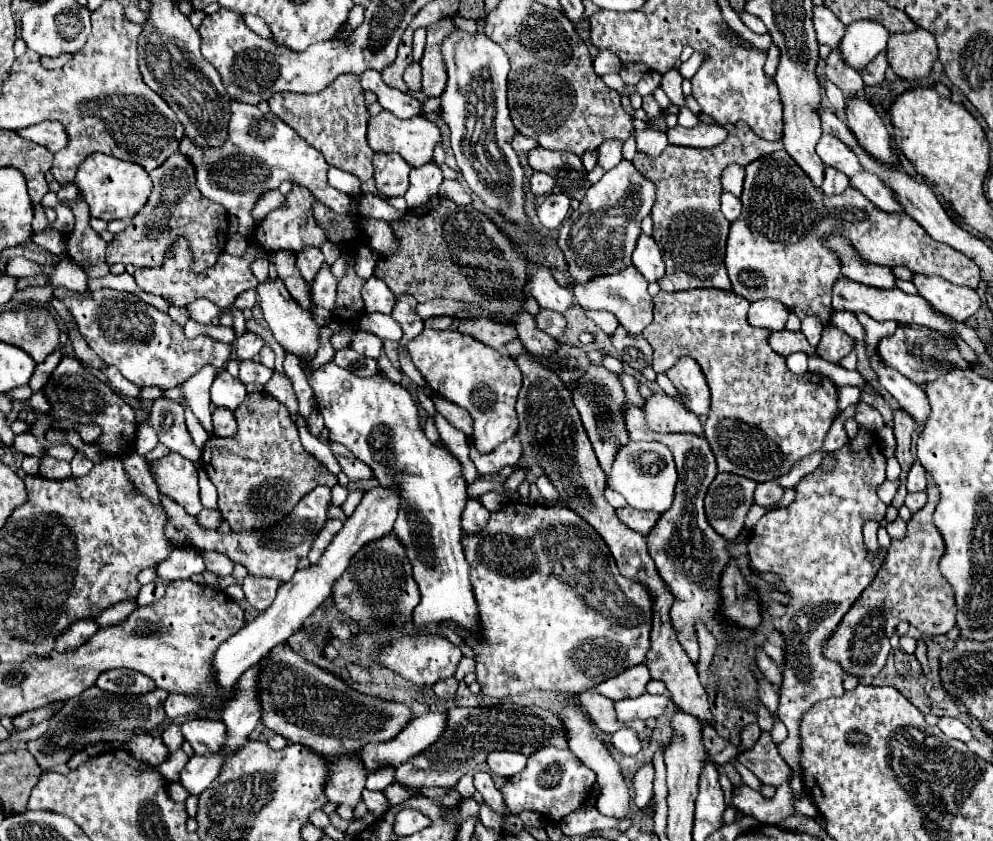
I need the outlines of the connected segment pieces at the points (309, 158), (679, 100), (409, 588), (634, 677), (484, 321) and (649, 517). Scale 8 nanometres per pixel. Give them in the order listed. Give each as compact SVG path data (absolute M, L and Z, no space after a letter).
M231 103L231 133L227 139L227 145L223 149L197 149L197 145L191 145L191 141L183 139L179 145L179 151L185 153L191 163L197 167L197 185L199 191L215 201L221 203L229 215L235 215L239 220L238 232L250 237L255 229L255 221L251 217L251 209L255 207L257 199L273 189L279 189L281 181L291 181L295 185L307 187L313 195L317 195L329 209L333 209L339 215L347 215L351 209L353 199L331 187L327 181L329 165L321 151L307 145L303 137L299 137L287 123L283 123L273 113L261 115L255 105Z
M671 69L663 75L663 81L661 81L661 89L665 91L665 95L669 97L669 101L677 107L683 107L685 101L683 101L683 91L681 91L681 83L683 83L683 77L677 69Z
M385 535L377 541L371 541L351 557L345 573L331 587L335 607L351 617L361 633L373 631L403 631L405 623L411 619L413 607L419 603L419 587L413 579L411 561L407 557L405 545L393 535Z
M639 663L631 669L625 669L621 675L603 681L603 685L599 685L597 691L613 701L619 701L627 697L639 697L645 691L649 681L651 681L651 675L647 665Z
M479 317L479 319L465 319L465 321L453 319L451 325L455 331L463 325L463 333L483 341L485 345L497 351L503 351L505 343L517 339L517 329L509 321L495 321L495 319Z
M625 507L625 509L617 509L617 517L627 525L631 527L633 531L641 533L641 535L649 535L649 531L657 525L659 521L659 513L651 513L651 511L639 511L639 509L631 509L631 507Z

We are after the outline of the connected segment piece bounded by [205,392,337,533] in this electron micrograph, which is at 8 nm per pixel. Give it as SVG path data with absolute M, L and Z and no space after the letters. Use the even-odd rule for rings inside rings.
M266 392L248 394L239 409L235 409L235 417L239 421L239 433L235 433L233 437L217 437L207 441L207 449L211 453L209 463L213 469L205 469L219 491L219 511L229 521L235 533L265 531L283 521L291 513L291 509L295 509L295 505L317 485L337 485L337 475L321 467L315 457L303 449L297 427L289 419L289 409L281 401Z

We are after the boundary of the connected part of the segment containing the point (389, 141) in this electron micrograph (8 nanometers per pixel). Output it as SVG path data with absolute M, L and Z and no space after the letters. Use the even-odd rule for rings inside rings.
M381 111L381 115L369 119L369 129L367 129L367 139L369 139L369 147L373 151L395 151L399 153L407 163L411 163L413 167L421 167L431 163L433 159L433 149L435 145L441 145L443 137L441 131L435 123L431 123L429 119L423 117L411 117L411 119L397 119L393 113L389 111Z

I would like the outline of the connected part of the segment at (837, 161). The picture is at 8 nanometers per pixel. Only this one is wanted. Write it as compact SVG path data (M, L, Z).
M823 135L817 143L817 155L821 157L821 161L829 167L839 169L845 175L855 175L865 171L859 157L853 153L851 147L847 147L843 141L839 141L833 135Z

